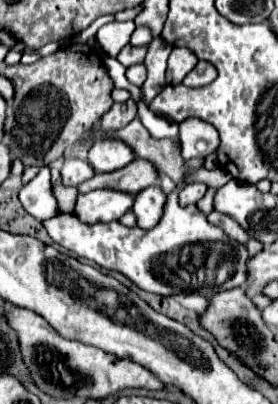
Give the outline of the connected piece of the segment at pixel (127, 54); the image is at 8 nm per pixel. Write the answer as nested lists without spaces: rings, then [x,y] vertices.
[[[128,44],[128,46],[124,46],[124,48],[120,50],[118,62],[120,62],[124,68],[128,68],[128,66],[132,66],[132,64],[140,64],[140,62],[144,60],[144,56],[146,56],[146,46],[144,46],[144,48],[132,48],[132,46]]]

